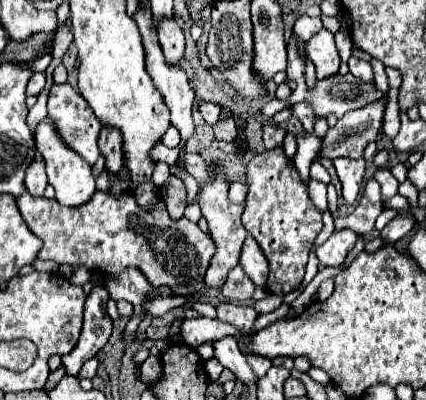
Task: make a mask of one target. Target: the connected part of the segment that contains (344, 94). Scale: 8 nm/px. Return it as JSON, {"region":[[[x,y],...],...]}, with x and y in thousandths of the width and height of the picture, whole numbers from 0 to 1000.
{"region":[[[685,93],[685,103],[676,108],[676,173],[671,173],[671,183],[676,183],[676,198],[685,198],[685,203],[695,208],[695,223],[690,223],[690,233],[685,233],[690,248],[695,248],[690,258],[704,258],[704,253],[728,258],[742,293],[789,288],[789,293],[798,298],[808,283],[831,278],[831,273],[845,273],[845,268],[854,268],[854,263],[864,263],[864,258],[878,258],[878,253],[887,253],[887,248],[901,243],[897,228],[887,228],[887,223],[883,223],[878,213],[869,213],[869,208],[854,208],[854,203],[826,193],[826,183],[812,183],[812,188],[789,183],[789,188],[779,188],[779,193],[746,198],[742,213],[737,213],[732,223],[723,223],[718,193],[714,193],[714,148],[700,138],[695,98],[690,98],[690,93]]]}

